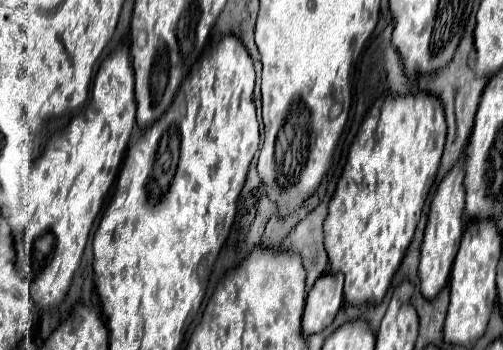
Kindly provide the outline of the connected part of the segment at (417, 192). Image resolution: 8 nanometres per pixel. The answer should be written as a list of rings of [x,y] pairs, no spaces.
[[[427,93],[407,97],[385,95],[375,101],[365,121],[361,123],[359,133],[349,149],[347,165],[329,203],[329,215],[325,219],[325,249],[331,265],[329,271],[345,275],[345,301],[349,305],[383,301],[391,279],[413,239],[427,193],[435,183],[445,147],[445,135],[447,123],[443,105],[437,97]]]

